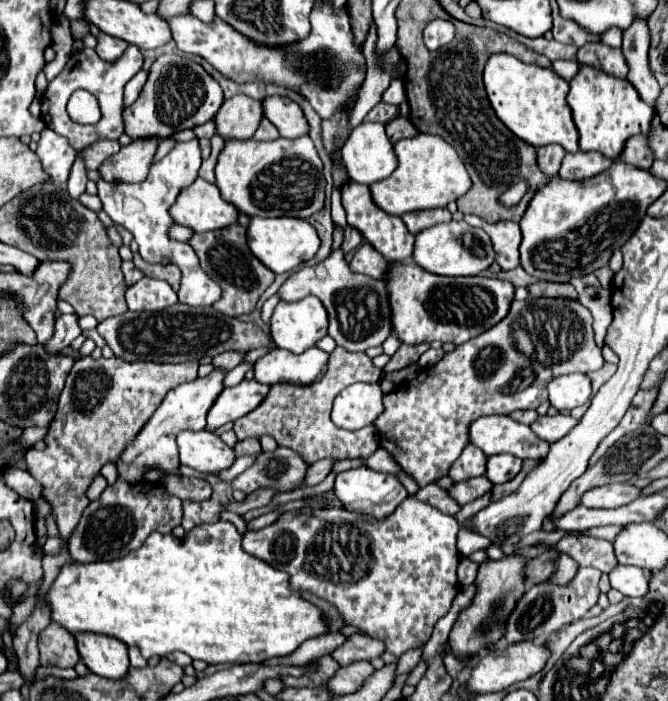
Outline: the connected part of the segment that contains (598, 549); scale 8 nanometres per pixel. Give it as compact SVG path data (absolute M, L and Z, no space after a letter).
M567 536L557 548L571 556L579 566L595 566L603 574L609 574L615 568L617 560L613 554L613 544L593 536Z

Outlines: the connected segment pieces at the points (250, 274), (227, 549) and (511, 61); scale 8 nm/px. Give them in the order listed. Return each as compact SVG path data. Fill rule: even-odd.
M231 224L223 230L193 234L189 244L193 244L193 250L199 256L203 272L211 280L215 280L223 290L221 300L217 300L213 308L225 316L241 316L253 312L259 296L273 284L275 274L251 254L245 242L245 228L241 224Z
M213 522L213 524L199 524L193 530L189 530L183 538L175 538L173 534L151 534L145 544L135 550L129 552L129 556L123 556L119 560L111 560L111 562L95 562L95 564L67 564L61 568L57 580L53 582L51 590L47 592L47 602L51 606L51 618L53 622L61 624L63 628L67 628L69 632L97 632L97 634L107 634L107 636L115 636L121 642L125 642L127 646L139 646L141 654L145 658L151 656L167 656L171 652L185 652L191 658L203 660L207 664L245 664L245 662L265 662L269 658L279 658L279 656L289 656L293 654L305 640L309 638L317 638L321 634L329 632L329 622L325 618L325 614L311 602L303 600L299 592L291 590L289 586L289 574L283 570L273 568L271 564L247 554L241 548L241 534L237 532L237 528L231 522Z
M493 54L487 60L483 80L485 80L485 90L489 94L489 102L497 118L517 138L525 140L535 148L547 144L559 144L565 148L565 152L571 154L579 150L577 128L571 118L571 108L565 100L569 92L569 82L559 78L551 68L523 64L521 60L509 54Z

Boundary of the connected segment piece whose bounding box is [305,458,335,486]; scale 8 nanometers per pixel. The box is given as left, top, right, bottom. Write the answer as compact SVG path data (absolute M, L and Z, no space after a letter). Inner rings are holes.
M325 458L325 460L319 460L315 464L309 466L309 472L307 472L307 478L305 478L305 486L315 486L319 482L323 482L323 478L331 472L331 466L335 464L335 460L331 458Z

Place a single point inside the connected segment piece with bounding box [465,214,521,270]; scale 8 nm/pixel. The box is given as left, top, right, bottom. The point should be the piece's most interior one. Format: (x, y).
(506, 236)

